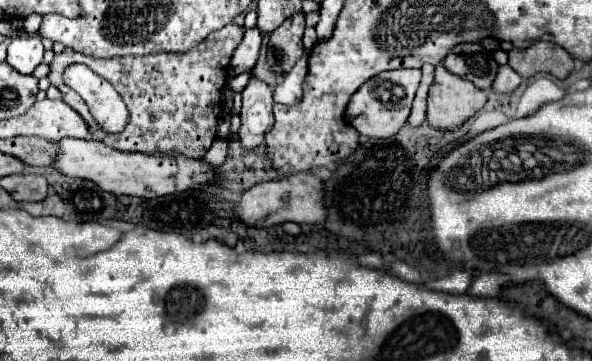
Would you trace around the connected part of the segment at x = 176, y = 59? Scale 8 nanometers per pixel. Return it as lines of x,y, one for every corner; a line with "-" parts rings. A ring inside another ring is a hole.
230,22
188,52
162,52
148,56
122,56
104,60
90,58
66,48
62,54
54,56
48,78
52,86
56,86
62,92
64,102
84,118
92,140
100,140
106,146
124,152
184,154
188,158
202,158
216,140
216,126
222,114
222,90
226,86
230,58
236,46
242,42
244,32
246,30
242,26
-
74,62
86,64
120,92
126,106
130,108
130,122
124,128
124,132
106,134
104,130
98,130
98,124
88,112
86,102
82,102
82,98
64,84
62,72
66,70
66,66

